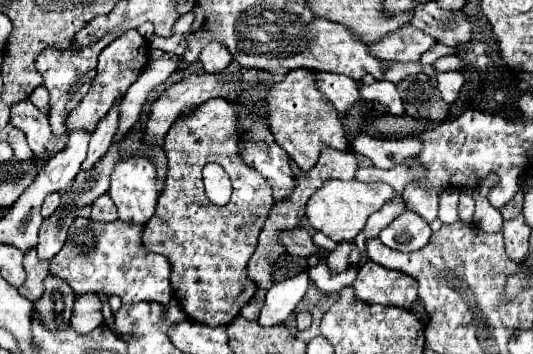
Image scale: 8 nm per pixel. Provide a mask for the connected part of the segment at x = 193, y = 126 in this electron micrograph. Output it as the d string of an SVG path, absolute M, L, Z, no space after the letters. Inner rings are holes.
M215 98L205 106L197 108L193 114L177 120L169 134L165 136L165 154L169 160L169 172L165 190L159 196L155 214L145 224L143 244L149 252L161 254L171 264L171 288L173 296L189 316L189 320L205 324L205 326L227 326L241 308L255 296L257 284L247 276L247 264L257 248L257 238L263 228L263 222L269 216L269 208L273 208L273 188L269 188L267 180L253 168L245 164L239 156L239 144L245 126L235 118L235 110L229 102ZM207 162L219 162L231 178L233 194L225 206L215 206L203 190L202 170Z

